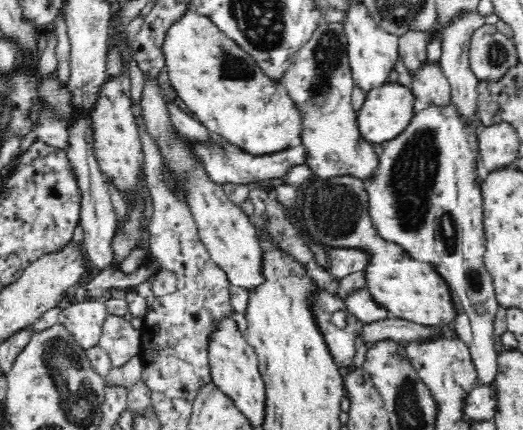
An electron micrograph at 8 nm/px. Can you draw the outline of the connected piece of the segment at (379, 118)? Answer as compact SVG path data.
M387 81L382 86L370 90L366 94L360 112L357 112L360 135L373 145L383 145L386 141L396 138L410 124L417 104L417 98L412 89L398 81Z

